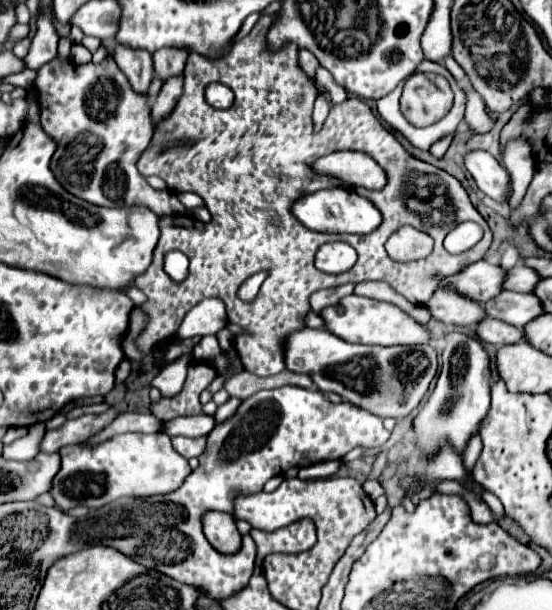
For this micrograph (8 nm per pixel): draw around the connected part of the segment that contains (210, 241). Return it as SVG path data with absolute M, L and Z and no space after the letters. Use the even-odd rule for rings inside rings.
M262 16L252 32L238 40L230 54L222 60L206 60L204 56L198 56L198 52L188 56L184 70L184 94L170 112L170 118L158 122L152 146L138 160L138 170L142 176L160 176L168 190L174 193L198 194L212 214L208 224L178 216L160 218L160 240L154 250L154 260L150 268L142 272L142 276L134 278L134 284L148 298L146 304L138 306L148 316L148 322L134 340L142 354L152 354L156 346L176 338L178 324L202 298L222 298L228 320L242 328L242 334L236 336L234 346L244 368L256 376L274 376L286 368L286 336L290 336L290 332L298 332L298 328L306 328L304 320L310 312L310 296L316 290L342 286L346 282L358 284L364 280L382 280L410 302L426 304L426 300L430 300L430 296L438 290L438 280L444 280L446 276L466 268L466 264L484 258L492 242L492 232L486 220L470 204L462 184L444 170L410 156L380 124L370 106L360 98L334 104L320 134L314 134L310 126L314 126L312 106L318 90L302 72L298 64L298 48L294 44L284 46L282 52L266 52L266 32L270 24L272 16ZM208 82L222 82L232 88L234 104L228 110L214 110L206 104L204 86ZM276 140L288 140L288 148L272 148ZM338 150L370 152L370 156L388 174L388 184L378 192L352 186L354 192L378 194L378 208L384 220L378 230L366 236L310 232L298 220L294 220L294 216L290 216L290 204L298 196L330 188L332 182L340 182L334 176L312 170L314 160ZM418 176L426 176L426 180L434 180L434 184L444 184L442 220L430 220L430 216L412 212L406 206L410 192L404 188L404 180L418 182ZM464 220L480 224L484 238L462 254L448 254L442 246L442 240L456 224ZM404 224L416 226L432 234L436 240L436 252L420 260L420 266L394 262L386 252L378 252L384 248L388 236ZM332 240L344 240L358 252L358 260L348 272L324 274L314 268L314 254L318 246ZM170 250L178 250L190 260L190 274L182 284L168 278L162 268L164 254ZM262 270L268 270L270 276L260 286L258 296L252 300L252 304L240 304L238 286Z

